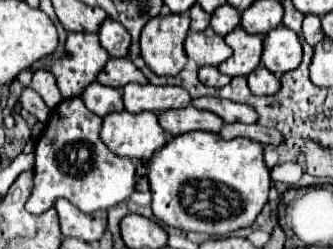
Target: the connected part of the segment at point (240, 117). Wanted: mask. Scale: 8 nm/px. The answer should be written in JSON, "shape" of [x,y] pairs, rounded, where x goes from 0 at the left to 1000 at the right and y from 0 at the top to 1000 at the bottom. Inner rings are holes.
{"shape":[[[595,390],[595,398],[577,398],[577,422],[595,430],[595,438],[619,438],[619,446],[649,454],[679,494],[685,486],[769,494],[769,478],[775,478],[775,462],[757,430],[745,430],[733,414],[703,414],[703,406],[685,406],[685,398],[661,398],[661,390]]]}

